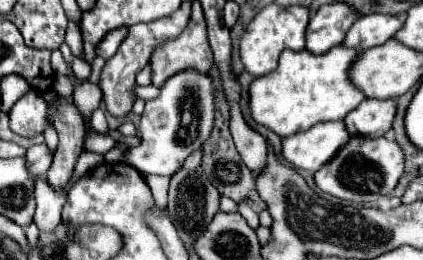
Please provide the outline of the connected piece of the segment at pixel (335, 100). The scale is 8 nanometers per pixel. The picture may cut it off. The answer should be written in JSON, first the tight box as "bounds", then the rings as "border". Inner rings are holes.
{"bounds":[249,45,365,137],"border":[[[337,45],[323,55],[309,51],[283,51],[279,67],[263,77],[257,77],[249,87],[251,115],[259,125],[273,129],[281,137],[307,131],[321,121],[337,121],[347,117],[363,99],[365,93],[355,89],[349,79],[349,67],[357,61],[359,49]]]}

